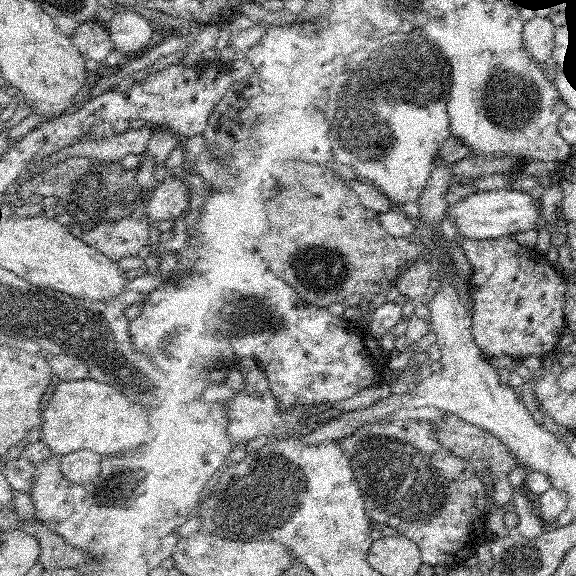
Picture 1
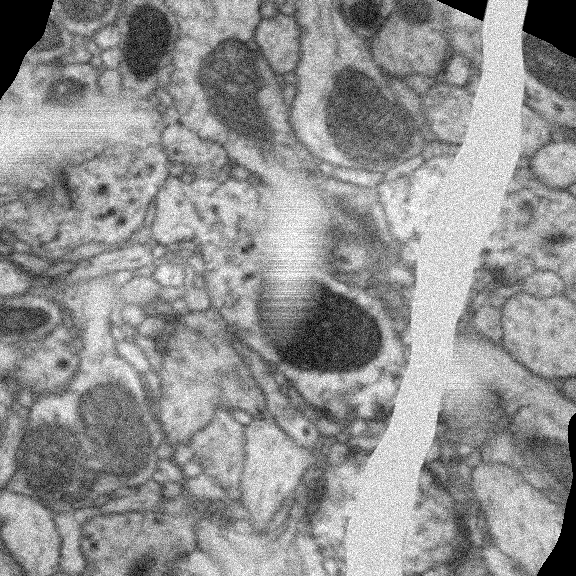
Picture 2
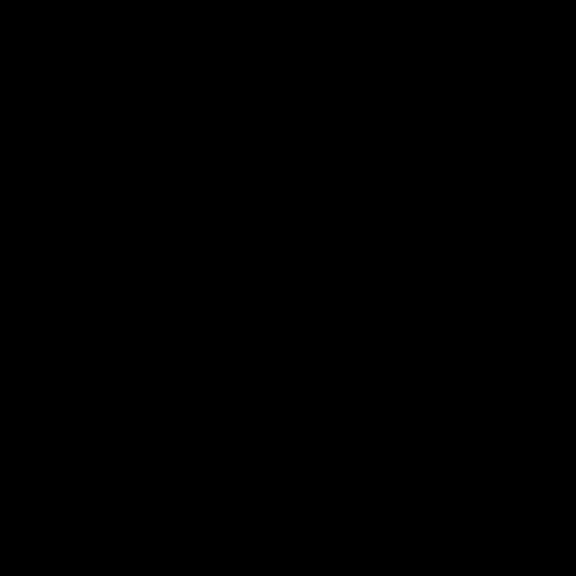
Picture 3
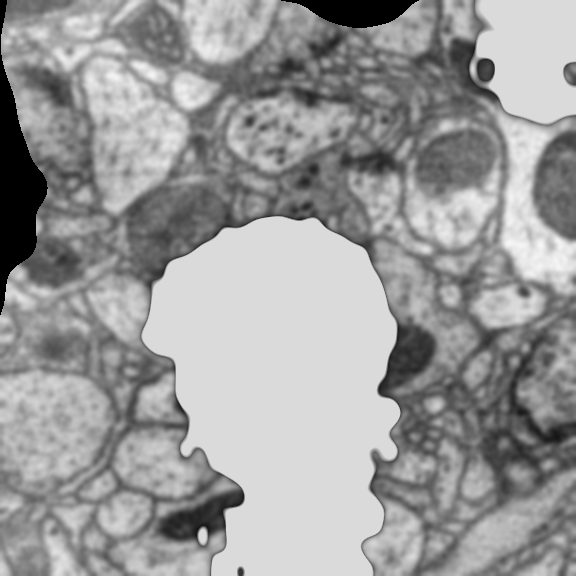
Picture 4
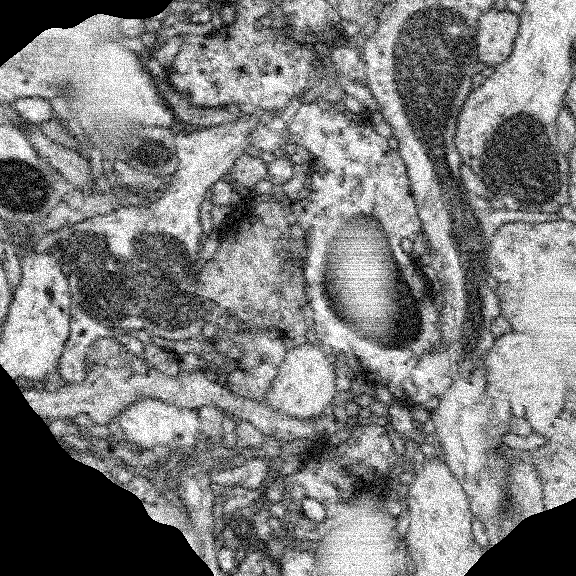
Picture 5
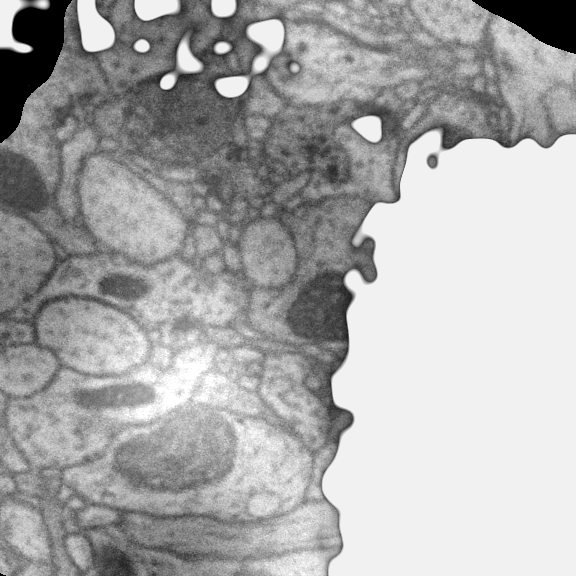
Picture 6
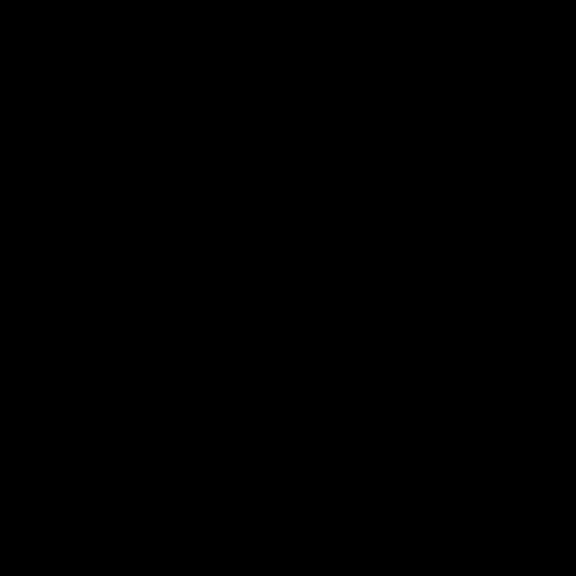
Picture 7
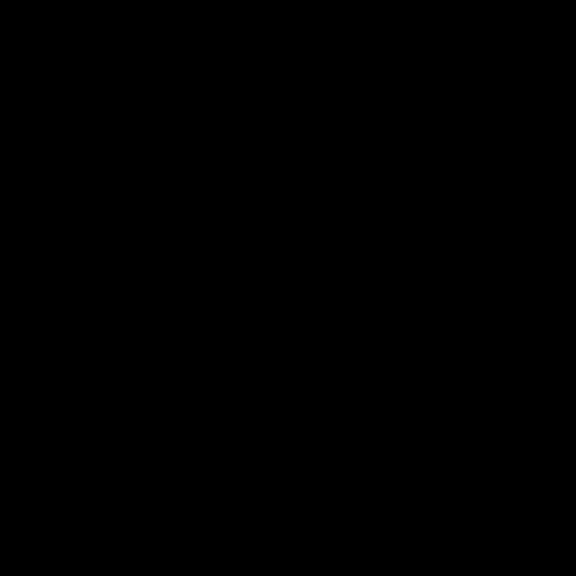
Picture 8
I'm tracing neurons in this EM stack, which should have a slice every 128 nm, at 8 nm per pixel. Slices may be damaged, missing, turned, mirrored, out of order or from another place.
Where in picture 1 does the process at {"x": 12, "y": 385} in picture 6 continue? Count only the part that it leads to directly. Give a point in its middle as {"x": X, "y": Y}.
{"x": 83, "y": 466}

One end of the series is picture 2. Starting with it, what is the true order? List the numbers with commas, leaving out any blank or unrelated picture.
2, 5, 1, 4, 6

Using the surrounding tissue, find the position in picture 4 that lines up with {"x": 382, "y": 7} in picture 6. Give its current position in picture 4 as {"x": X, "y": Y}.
{"x": 339, "y": 54}

